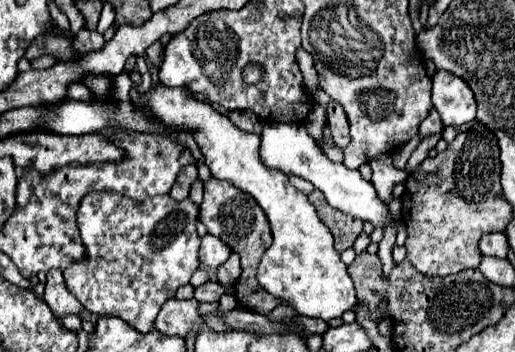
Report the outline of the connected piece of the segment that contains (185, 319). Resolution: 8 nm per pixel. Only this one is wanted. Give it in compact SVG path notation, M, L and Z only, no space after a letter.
M171 298L161 306L161 312L157 314L155 330L167 336L187 336L195 324L205 320L199 314L199 302L197 300L177 300Z

